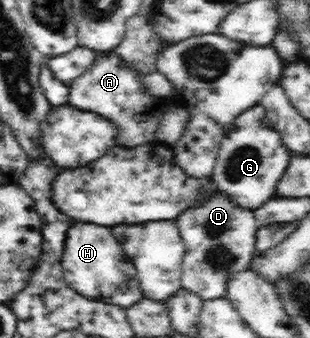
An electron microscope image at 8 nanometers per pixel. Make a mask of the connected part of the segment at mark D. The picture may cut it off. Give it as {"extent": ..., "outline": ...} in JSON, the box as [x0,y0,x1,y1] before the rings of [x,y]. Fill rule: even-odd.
{"extent":[173,175,261,299],"outline":[[[205,175],[195,188],[191,206],[173,220],[184,242],[182,288],[194,291],[203,299],[226,297],[226,283],[231,274],[252,265],[257,229],[261,227],[254,209],[241,206],[223,192],[211,175]]]}

